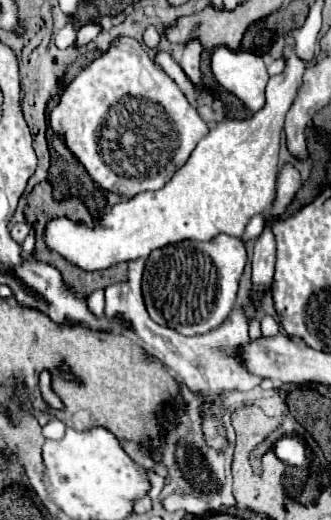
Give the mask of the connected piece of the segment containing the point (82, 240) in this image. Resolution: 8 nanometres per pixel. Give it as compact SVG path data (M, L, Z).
M285 34L285 48L283 48L283 58L285 58L285 70L283 74L277 74L277 76L271 76L269 82L267 82L267 88L265 88L265 106L261 110L257 110L253 114L253 118L247 118L247 120L223 120L219 124L211 124L211 130L205 138L199 140L199 144L195 146L195 150L191 152L187 164L161 188L161 190L155 190L155 192L141 192L137 194L135 198L127 200L127 202L121 202L121 204L115 204L111 212L103 214L99 222L95 222L95 228L87 228L83 224L73 224L69 218L55 218L47 224L47 232L45 232L45 240L47 240L47 246L55 252L59 252L65 260L77 264L79 268L83 270L103 270L103 268L109 268L117 262L129 262L129 260L137 260L137 258L147 258L155 248L161 248L161 246L167 246L167 244L173 244L173 242L181 242L181 240L211 240L215 236L219 236L221 232L229 234L229 236L237 236L241 238L243 232L245 232L245 226L247 222L255 216L255 214L261 214L265 212L271 204L273 204L273 198L275 198L275 178L277 178L277 154L279 154L279 136L281 136L281 130L283 130L283 122L285 122L285 114L289 110L289 106L293 104L293 98L297 96L297 90L301 88L301 78L305 74L305 68L307 68L307 62L301 60L297 54L295 54L295 38L293 34Z

